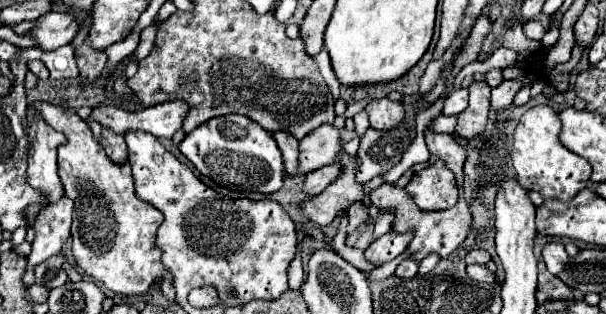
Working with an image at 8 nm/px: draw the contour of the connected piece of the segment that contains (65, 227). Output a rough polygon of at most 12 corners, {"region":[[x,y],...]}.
{"region":[[72,201],[46,205],[34,221],[36,237],[26,257],[26,287],[34,267],[58,253],[70,237]]}

